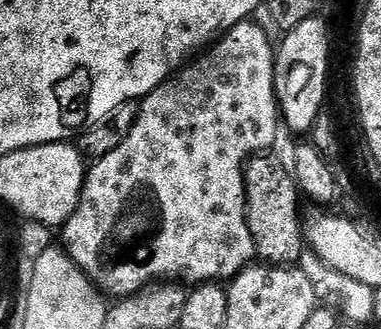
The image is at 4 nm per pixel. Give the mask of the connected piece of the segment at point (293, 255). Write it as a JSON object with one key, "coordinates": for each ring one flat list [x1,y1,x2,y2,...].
{"coordinates":[[256,155,243,171,244,195,247,197,247,223,253,235,255,256,260,262,276,267,291,267,305,253,305,238,299,201,301,194,290,168,272,155]]}

